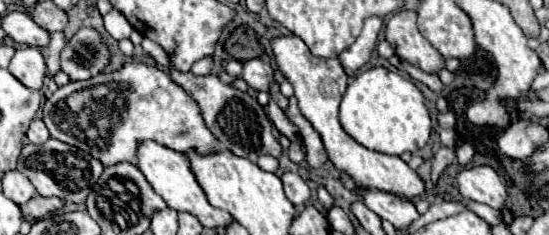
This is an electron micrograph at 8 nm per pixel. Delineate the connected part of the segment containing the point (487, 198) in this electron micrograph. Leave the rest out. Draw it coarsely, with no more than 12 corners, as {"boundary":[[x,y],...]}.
{"boundary":[[491,167],[457,175],[463,199],[493,209],[505,203],[505,185]]}

